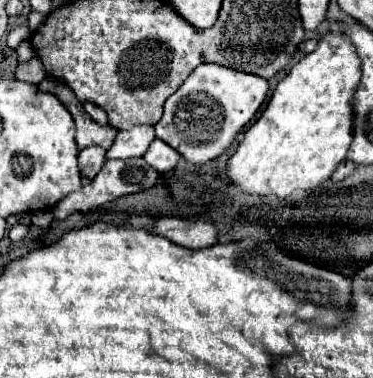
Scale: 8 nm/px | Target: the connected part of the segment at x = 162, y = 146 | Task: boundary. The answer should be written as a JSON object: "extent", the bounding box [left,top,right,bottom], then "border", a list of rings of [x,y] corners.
{"extent":[144,138,180,174],"border":[[[156,138],[156,142],[152,142],[150,148],[146,150],[144,160],[146,160],[152,168],[156,168],[160,174],[164,174],[164,172],[176,168],[176,164],[178,164],[178,160],[180,160],[180,154],[178,154],[174,148],[170,148],[166,142],[162,142],[162,140]]]}

